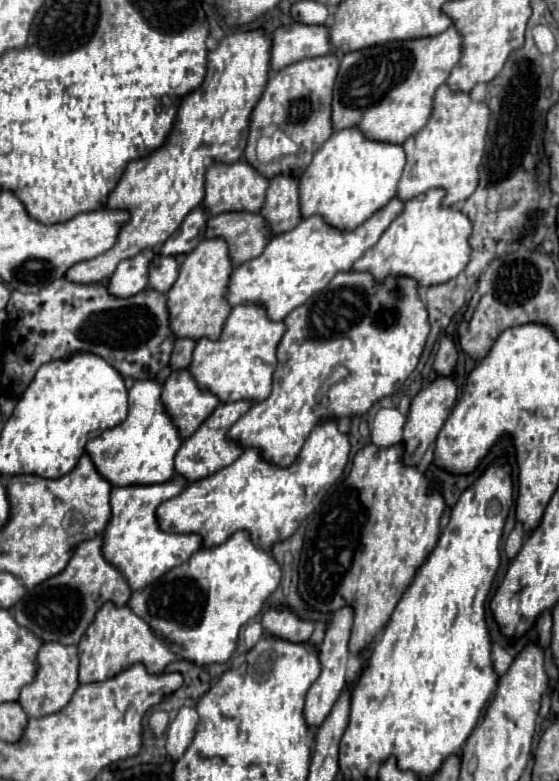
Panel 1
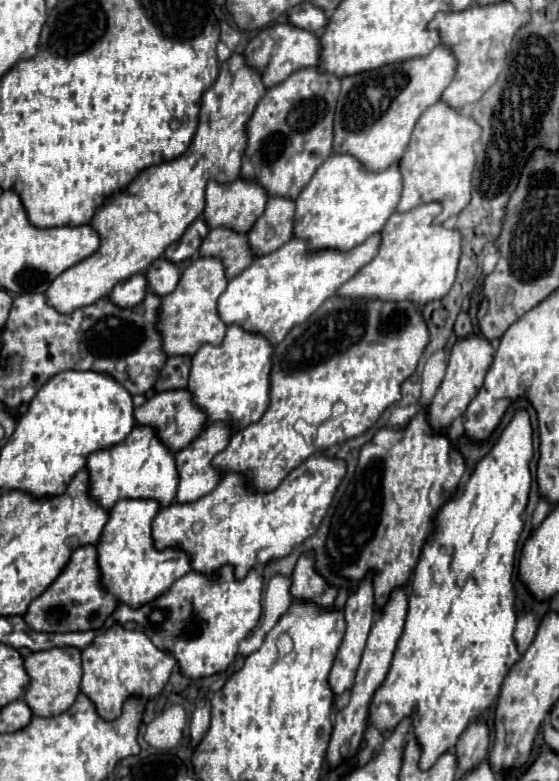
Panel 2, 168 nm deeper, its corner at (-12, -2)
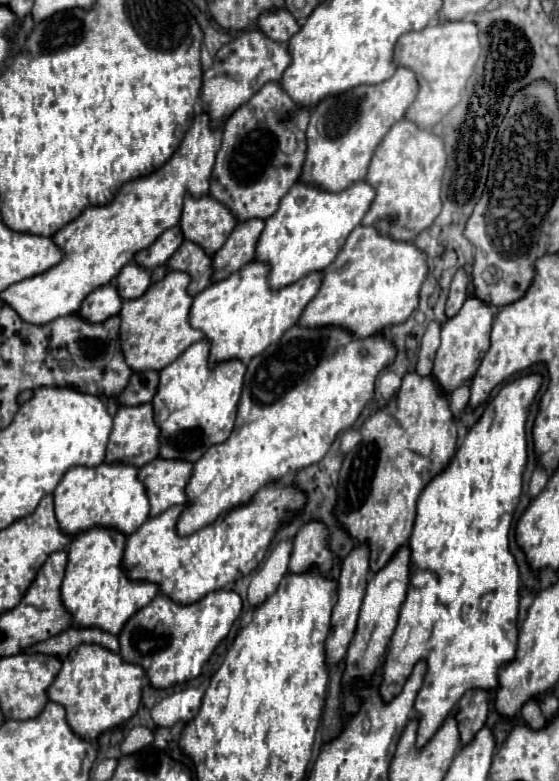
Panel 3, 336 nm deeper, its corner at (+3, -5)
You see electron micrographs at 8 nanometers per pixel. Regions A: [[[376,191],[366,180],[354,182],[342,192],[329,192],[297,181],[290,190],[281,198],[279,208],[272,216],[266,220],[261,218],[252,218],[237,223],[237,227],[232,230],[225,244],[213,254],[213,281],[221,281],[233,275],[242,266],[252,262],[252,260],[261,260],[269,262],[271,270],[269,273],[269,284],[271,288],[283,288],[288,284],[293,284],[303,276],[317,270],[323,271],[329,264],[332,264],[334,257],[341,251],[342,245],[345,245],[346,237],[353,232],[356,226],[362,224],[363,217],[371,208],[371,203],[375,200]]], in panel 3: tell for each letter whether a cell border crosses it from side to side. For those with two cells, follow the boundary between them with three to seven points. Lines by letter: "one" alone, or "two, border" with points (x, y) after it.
A: two, border (265, 220), (264, 227), (256, 243), (256, 258)

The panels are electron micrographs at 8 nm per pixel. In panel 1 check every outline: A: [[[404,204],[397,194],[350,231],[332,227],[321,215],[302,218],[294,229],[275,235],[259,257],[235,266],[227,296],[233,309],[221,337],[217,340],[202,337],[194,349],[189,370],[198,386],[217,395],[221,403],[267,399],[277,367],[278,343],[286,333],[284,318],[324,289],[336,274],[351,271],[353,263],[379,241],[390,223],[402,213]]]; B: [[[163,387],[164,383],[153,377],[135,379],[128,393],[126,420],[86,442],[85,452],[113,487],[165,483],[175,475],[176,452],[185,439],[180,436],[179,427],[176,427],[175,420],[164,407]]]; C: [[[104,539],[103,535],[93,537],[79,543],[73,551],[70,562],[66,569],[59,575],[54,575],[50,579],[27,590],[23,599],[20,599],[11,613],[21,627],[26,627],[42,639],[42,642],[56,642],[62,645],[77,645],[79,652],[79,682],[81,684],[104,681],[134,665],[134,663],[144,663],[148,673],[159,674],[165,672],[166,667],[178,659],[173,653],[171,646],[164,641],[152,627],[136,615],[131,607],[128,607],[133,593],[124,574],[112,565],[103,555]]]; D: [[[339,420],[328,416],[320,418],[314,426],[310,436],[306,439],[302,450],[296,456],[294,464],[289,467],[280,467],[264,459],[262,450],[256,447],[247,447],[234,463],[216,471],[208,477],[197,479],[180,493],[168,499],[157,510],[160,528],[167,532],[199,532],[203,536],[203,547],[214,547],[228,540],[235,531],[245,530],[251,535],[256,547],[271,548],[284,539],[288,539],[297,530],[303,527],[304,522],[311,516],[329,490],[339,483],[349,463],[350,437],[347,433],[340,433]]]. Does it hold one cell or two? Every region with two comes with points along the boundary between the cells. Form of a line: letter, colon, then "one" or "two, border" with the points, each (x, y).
A: two, border (233, 308), (240, 303), (257, 302), (265, 308), (270, 318), (283, 320)
B: one
C: two, border (126, 605), (119, 606), (112, 601), (107, 601), (95, 613), (77, 645)
D: one

